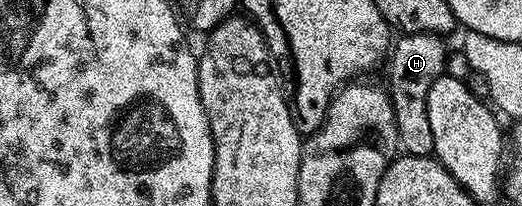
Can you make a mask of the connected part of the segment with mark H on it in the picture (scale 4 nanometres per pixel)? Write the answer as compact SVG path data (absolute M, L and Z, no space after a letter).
M403 33L394 40L393 46L389 51L389 62L386 64L386 67L388 66L387 81L391 85L391 87L389 86L389 94L391 104L393 105L393 117L397 125L397 133L399 134L398 146L409 155L430 156L435 149L433 145L433 128L429 125L427 98L429 97L429 89L433 85L433 81L441 78L446 69L449 47L446 47L443 42L445 42L445 39L442 35L434 35L433 33Z

